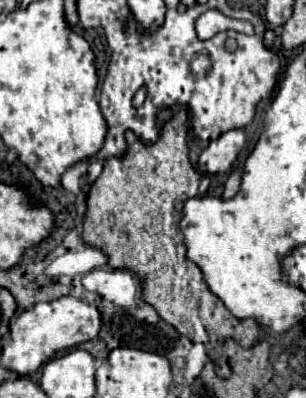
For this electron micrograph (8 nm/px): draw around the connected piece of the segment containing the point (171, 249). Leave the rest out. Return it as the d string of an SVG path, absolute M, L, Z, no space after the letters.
M181 109L173 119L169 119L161 127L161 135L157 143L141 143L133 131L125 133L127 139L127 153L123 159L107 159L103 165L103 173L91 185L87 197L87 215L83 221L83 241L91 247L101 249L107 259L109 267L125 267L133 271L141 281L141 299L157 309L163 321L173 325L181 335L194 342L203 343L209 350L209 341L225 341L227 337L235 339L243 348L250 348L259 337L259 325L255 319L237 319L231 311L223 305L223 301L209 291L201 271L192 261L185 257L183 235L179 231L179 217L183 203L189 197L203 195L210 186L210 179L202 175L191 165L189 149L187 149L187 111Z

